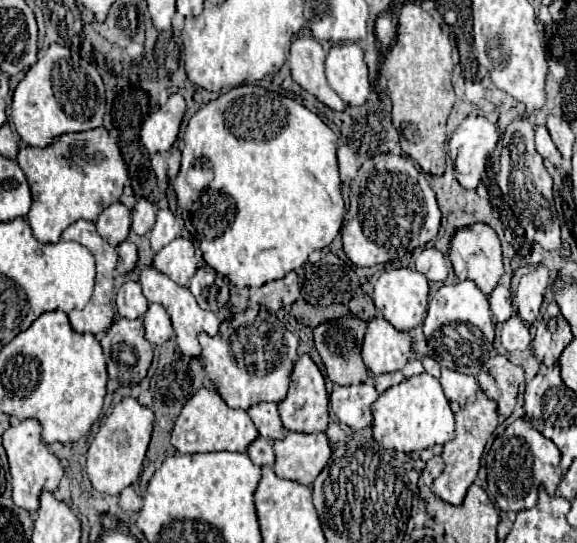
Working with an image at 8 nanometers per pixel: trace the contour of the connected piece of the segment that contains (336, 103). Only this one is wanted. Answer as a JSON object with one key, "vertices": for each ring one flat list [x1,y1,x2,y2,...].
{"vertices":[[296,37,292,41,290,59,288,59,292,79,330,109,344,111,346,103,334,93,334,89,328,85,324,77,324,59,326,53,316,39]]}

